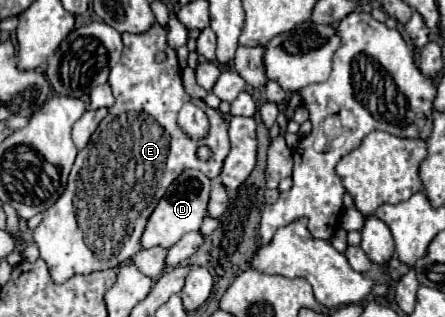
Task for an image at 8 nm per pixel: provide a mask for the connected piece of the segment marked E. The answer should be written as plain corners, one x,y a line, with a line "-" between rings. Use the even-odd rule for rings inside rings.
154,22
146,32
140,32
140,34
122,32
122,42
124,42
122,58
110,70
110,78
108,78
116,104
100,122
100,126
92,134
86,148
78,152
64,194
58,198
58,202
52,208
46,210
44,220
34,230
34,242
40,248
40,258
48,264
50,276
54,278
54,282
66,282
78,274
92,274
92,272
116,268
128,262
142,248
140,238
148,224
150,214
154,212
156,204
164,196
166,188
182,170
186,168
200,170
210,180
216,180
222,172
222,162
230,152
228,122
218,110
206,106
202,100
196,100
196,106
200,106
210,120
208,136
200,140
192,140
178,126
178,120
176,120
178,112
186,102
190,102
190,96
186,94
182,86
182,68
178,64
176,50
168,46
166,36
168,36
168,26
160,26
158,22
-
158,50
164,50
168,54
168,58
160,64
154,62
154,54
-
200,144
206,144
212,150
212,158
208,162
200,162
194,154
196,146

